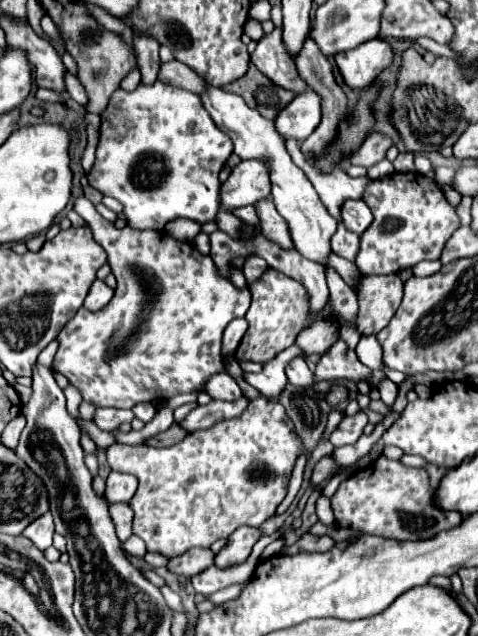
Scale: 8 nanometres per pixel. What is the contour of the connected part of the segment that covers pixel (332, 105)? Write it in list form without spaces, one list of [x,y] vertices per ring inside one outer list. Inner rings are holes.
[[[311,37],[305,41],[305,47],[303,47],[303,51],[299,53],[299,57],[297,57],[295,61],[297,61],[297,63],[295,63],[295,65],[297,65],[297,71],[299,71],[301,77],[307,81],[307,87],[309,87],[311,91],[315,91],[315,93],[321,97],[321,103],[323,103],[323,105],[321,105],[323,115],[321,115],[319,127],[313,131],[311,137],[307,137],[307,139],[301,143],[301,151],[303,151],[305,159],[307,159],[307,161],[313,161],[313,157],[315,157],[317,153],[321,153],[323,147],[335,137],[339,119],[347,115],[347,97],[345,97],[345,93],[339,89],[339,85],[335,83],[333,69],[331,69],[331,61],[319,51],[319,47],[313,43]]]

